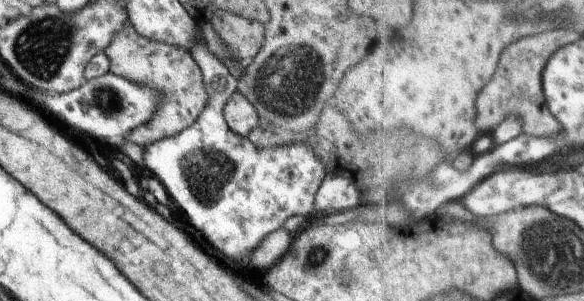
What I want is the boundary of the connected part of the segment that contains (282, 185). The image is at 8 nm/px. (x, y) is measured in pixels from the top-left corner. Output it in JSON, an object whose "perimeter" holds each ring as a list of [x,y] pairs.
{"perimeter":[[[197,24],[193,31],[193,47],[189,55],[201,73],[201,83],[205,89],[205,107],[197,115],[195,123],[186,129],[179,131],[171,137],[159,139],[147,147],[143,147],[143,167],[135,165],[127,156],[119,151],[115,154],[123,164],[129,169],[133,179],[138,182],[142,189],[147,190],[154,196],[155,205],[159,205],[159,210],[166,216],[168,213],[176,212],[176,208],[168,201],[167,195],[172,197],[177,203],[178,211],[187,221],[225,257],[231,261],[237,261],[248,267],[251,271],[256,270],[250,264],[249,255],[253,249],[261,243],[261,239],[281,228],[286,219],[293,216],[307,216],[312,212],[313,199],[319,185],[326,177],[323,164],[315,151],[311,151],[309,145],[303,143],[289,143],[281,147],[267,147],[267,149],[257,149],[249,143],[246,137],[239,137],[227,127],[223,118],[223,107],[231,97],[231,93],[237,89],[239,83],[236,78],[209,53],[207,43],[201,35],[200,25]]]}

